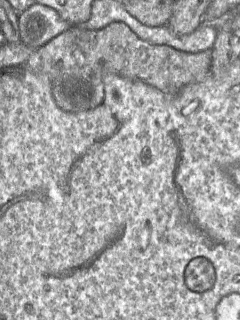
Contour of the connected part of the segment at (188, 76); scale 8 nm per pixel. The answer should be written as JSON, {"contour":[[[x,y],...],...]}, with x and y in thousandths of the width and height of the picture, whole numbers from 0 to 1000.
{"contour":[[[471,69],[417,94],[300,81],[183,144],[146,153],[100,209],[196,241],[213,259],[233,325],[275,350],[313,353],[367,344],[425,316],[433,294],[425,244],[450,228],[588,253],[688,294],[729,297],[775,266],[850,250],[875,231],[879,194],[883,156],[783,166],[696,141],[633,138],[575,119],[517,72]]]}

